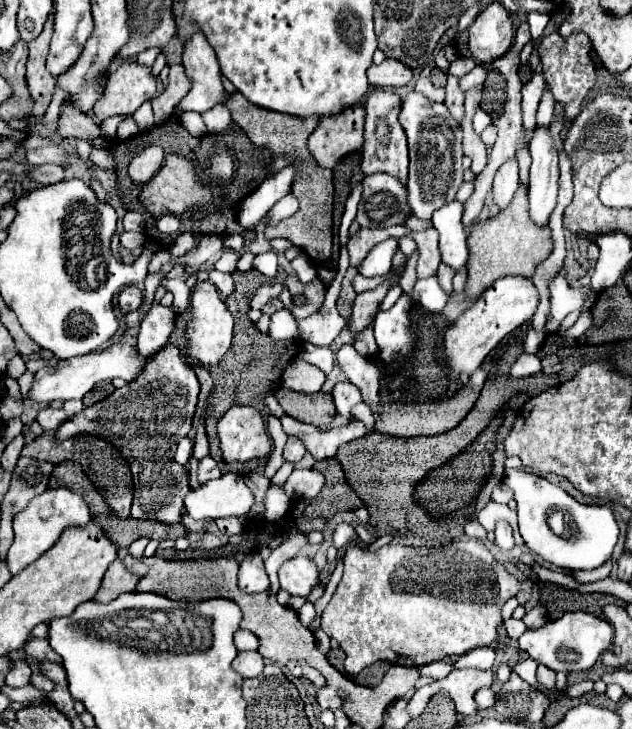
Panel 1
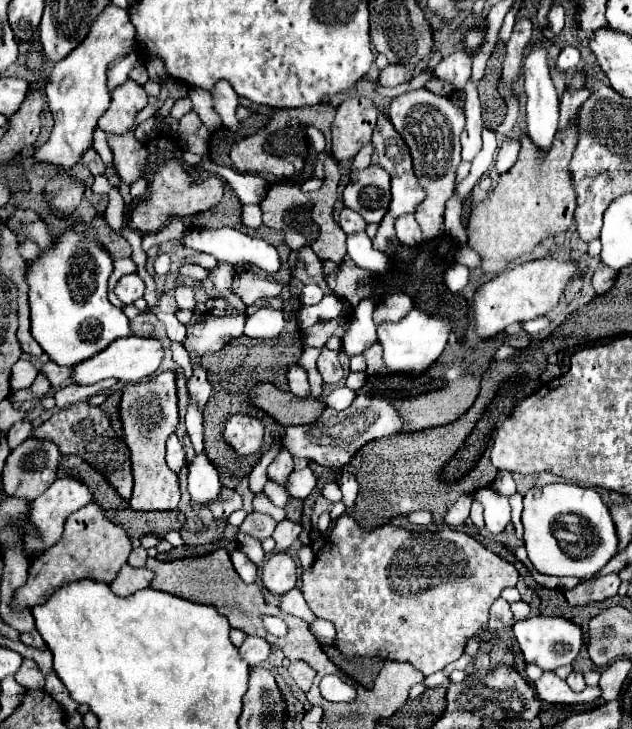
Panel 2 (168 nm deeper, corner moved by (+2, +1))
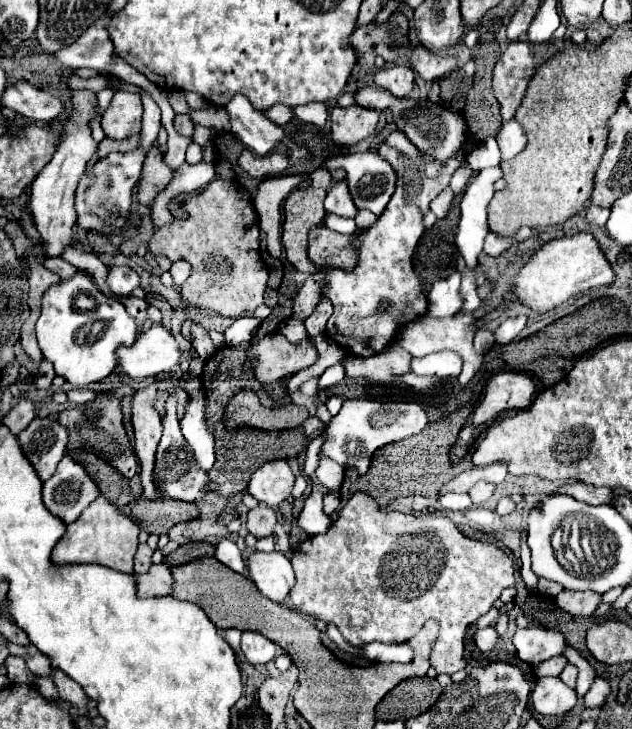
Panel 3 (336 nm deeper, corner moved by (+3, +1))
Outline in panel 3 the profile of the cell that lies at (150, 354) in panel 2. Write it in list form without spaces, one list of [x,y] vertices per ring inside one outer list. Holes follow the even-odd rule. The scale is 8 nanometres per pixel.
[[[153,323],[153,327],[143,331],[131,347],[121,345],[117,349],[117,369],[129,379],[147,379],[173,369],[179,357],[181,347],[177,339],[163,323]]]

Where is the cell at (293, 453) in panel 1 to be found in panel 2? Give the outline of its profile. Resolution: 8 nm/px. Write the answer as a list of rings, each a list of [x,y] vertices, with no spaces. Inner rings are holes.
[[[280,449],[280,453],[276,455],[276,459],[266,469],[268,479],[274,481],[274,483],[278,483],[278,485],[282,485],[284,489],[288,485],[288,477],[290,477],[292,471],[294,471],[294,467],[292,467],[292,455],[288,453],[288,449]]]

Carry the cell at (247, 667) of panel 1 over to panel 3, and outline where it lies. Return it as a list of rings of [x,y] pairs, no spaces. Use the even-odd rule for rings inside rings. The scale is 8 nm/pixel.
[[[243,631],[241,637],[241,651],[245,655],[245,659],[251,665],[261,665],[261,663],[269,663],[271,659],[275,659],[275,643],[269,641],[267,637],[255,633],[255,631]]]

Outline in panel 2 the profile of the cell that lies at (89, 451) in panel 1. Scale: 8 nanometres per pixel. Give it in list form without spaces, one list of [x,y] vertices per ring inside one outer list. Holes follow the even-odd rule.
[[[76,403],[66,409],[56,411],[48,421],[44,421],[32,433],[40,439],[50,439],[60,447],[64,455],[80,455],[84,457],[96,471],[100,471],[108,483],[124,497],[130,499],[132,495],[132,467],[130,467],[130,449],[128,445],[116,435],[112,423],[102,407],[94,407],[88,403]]]

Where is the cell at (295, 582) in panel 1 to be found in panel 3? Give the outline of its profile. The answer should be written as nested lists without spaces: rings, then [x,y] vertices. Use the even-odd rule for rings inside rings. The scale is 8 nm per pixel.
[[[281,551],[251,553],[247,559],[247,569],[257,589],[275,603],[283,603],[295,585],[291,561]]]

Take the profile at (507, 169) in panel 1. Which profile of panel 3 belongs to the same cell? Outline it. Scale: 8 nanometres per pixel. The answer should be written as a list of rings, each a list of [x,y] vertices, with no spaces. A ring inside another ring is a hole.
[[[511,119],[511,121],[505,121],[501,131],[497,133],[497,143],[501,147],[503,161],[509,161],[509,159],[513,159],[517,153],[521,153],[525,149],[527,137],[525,137],[521,125],[517,125],[517,121]]]

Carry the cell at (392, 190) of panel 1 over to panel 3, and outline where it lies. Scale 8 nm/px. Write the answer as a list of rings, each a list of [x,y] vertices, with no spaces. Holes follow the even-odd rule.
[[[373,149],[347,157],[333,157],[331,163],[347,171],[347,185],[355,205],[379,217],[395,191],[395,171],[391,165]]]

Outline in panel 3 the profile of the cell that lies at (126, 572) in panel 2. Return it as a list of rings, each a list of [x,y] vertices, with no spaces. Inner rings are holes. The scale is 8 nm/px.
[[[151,565],[151,569],[145,575],[135,575],[135,589],[139,597],[159,597],[159,595],[171,595],[171,567]]]

